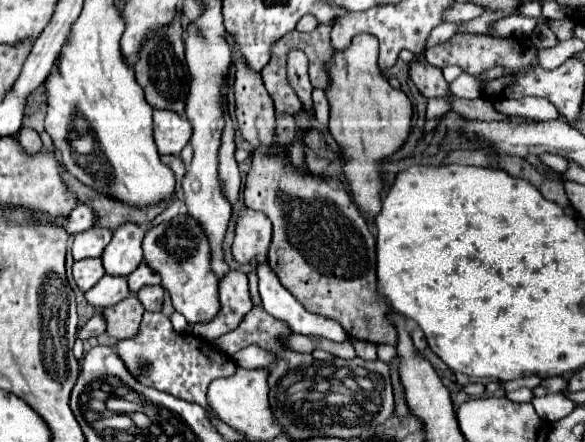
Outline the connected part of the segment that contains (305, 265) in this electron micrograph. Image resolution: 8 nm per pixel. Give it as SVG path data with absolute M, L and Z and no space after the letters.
M228 32L232 44L236 120L242 136L256 146L252 168L244 186L244 202L252 210L264 212L274 224L274 238L268 252L268 264L280 278L280 284L312 314L336 320L348 336L372 344L396 346L398 332L390 320L390 304L376 292L376 240L370 224L360 216L342 182L320 178L310 172L290 170L280 152L272 152L274 104L268 96L262 76L240 68L236 38Z

